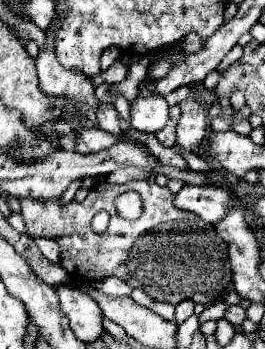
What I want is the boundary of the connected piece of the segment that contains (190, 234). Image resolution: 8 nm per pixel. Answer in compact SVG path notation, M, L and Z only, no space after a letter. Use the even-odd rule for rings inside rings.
M101 181L90 189L88 197L82 203L70 201L68 205L60 205L60 199L38 201L38 199L24 197L20 201L20 205L22 205L20 215L24 219L26 233L32 239L38 239L38 237L54 239L60 245L60 265L68 273L74 271L88 281L102 281L106 277L120 279L124 275L124 283L128 283L132 289L142 289L156 301L164 301L170 305L178 305L184 299L192 299L194 303L200 303L200 305L212 305L212 303L220 301L222 295L230 289L232 267L230 267L230 259L228 259L228 245L224 243L224 239L218 237L214 225L206 225L210 229L206 229L206 227L202 229L200 217L196 217L188 211L176 209L174 193L168 187L156 185L154 181L136 181L136 183L126 183L126 185L114 185L108 181ZM126 191L136 191L142 197L144 211L140 215L140 221L126 221L116 215L114 199ZM98 209L104 209L110 215L109 226L103 233L92 231L92 225L90 225L90 221L98 213Z

